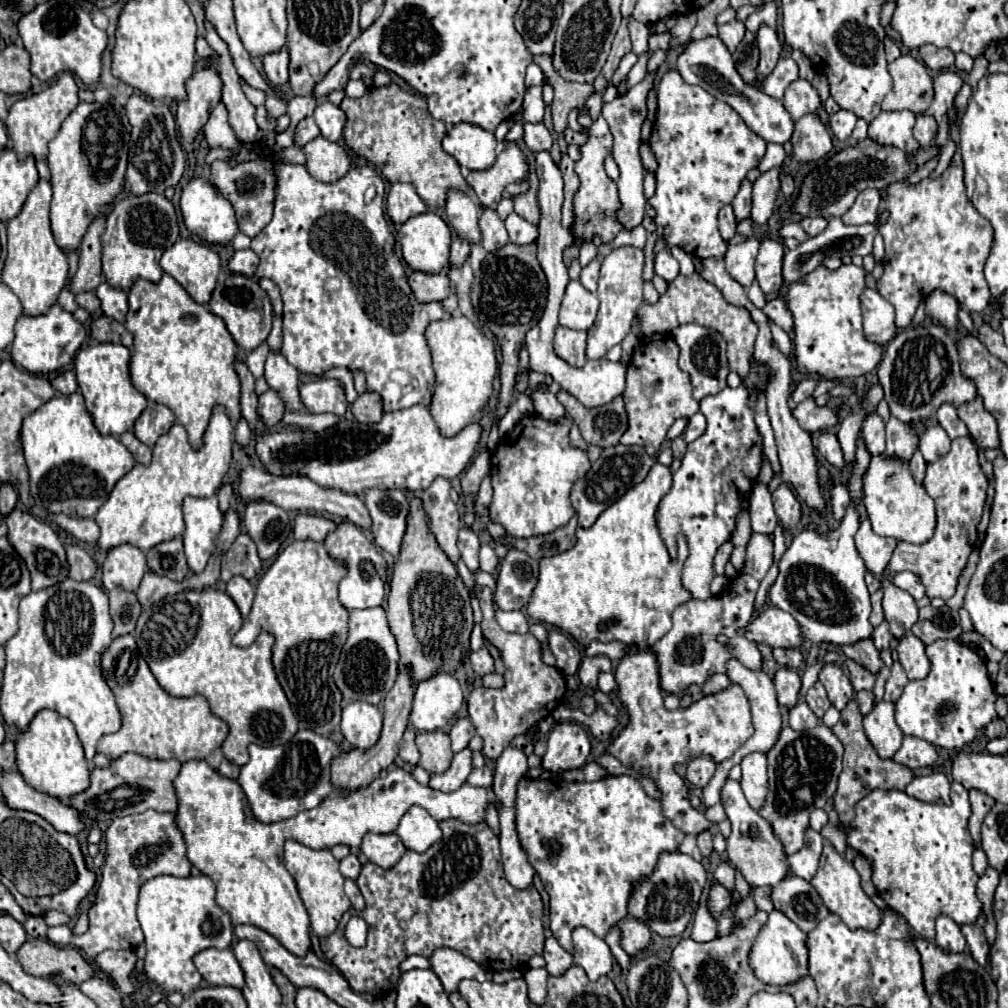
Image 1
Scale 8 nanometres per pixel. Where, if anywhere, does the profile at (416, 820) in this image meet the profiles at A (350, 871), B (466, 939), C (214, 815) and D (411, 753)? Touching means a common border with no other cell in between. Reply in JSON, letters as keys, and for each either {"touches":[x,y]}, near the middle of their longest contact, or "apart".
{"A":"apart","B":{"touches":[431,845]},"C":{"touches":[419,806]},"D":"apart"}

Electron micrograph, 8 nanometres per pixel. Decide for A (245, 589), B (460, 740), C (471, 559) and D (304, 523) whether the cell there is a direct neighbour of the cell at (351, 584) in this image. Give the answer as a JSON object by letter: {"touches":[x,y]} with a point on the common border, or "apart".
{"A":"apart","B":"apart","C":"apart","D":{"touches":[330,532]}}

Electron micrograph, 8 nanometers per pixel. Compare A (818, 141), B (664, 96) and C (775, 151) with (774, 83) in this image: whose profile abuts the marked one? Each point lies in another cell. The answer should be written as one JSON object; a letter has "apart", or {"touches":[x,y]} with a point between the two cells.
{"A":"apart","B":"apart","C":"apart"}

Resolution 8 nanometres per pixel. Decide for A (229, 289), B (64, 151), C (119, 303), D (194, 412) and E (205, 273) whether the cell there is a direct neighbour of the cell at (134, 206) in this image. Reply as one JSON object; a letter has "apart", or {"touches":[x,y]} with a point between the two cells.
{"A":"apart","B":{"touches":[113,203]},"C":{"touches":[114,286]},"D":{"touches":[146,279]},"E":{"touches":[163,253]}}

